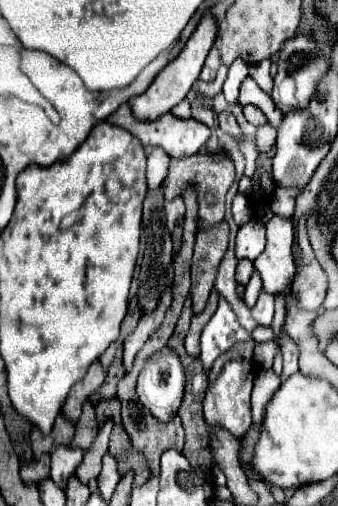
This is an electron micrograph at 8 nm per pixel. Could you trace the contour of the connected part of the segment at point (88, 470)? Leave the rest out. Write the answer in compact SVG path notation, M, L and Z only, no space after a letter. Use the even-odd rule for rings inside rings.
M105 422L103 428L99 430L99 436L95 438L95 442L91 444L91 448L85 452L85 458L81 462L81 466L77 468L77 478L81 482L85 482L87 486L93 486L99 472L101 472L101 458L103 454L107 454L107 446L109 446L109 434L111 434L113 424Z

